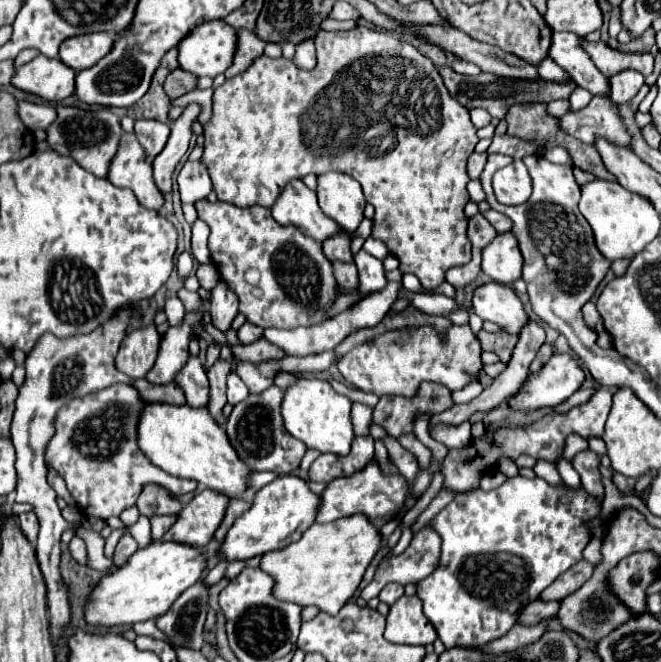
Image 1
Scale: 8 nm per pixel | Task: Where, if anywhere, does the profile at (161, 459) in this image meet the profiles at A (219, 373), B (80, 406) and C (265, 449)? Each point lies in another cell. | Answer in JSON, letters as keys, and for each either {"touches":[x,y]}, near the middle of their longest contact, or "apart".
{"A":{"touches":[213,416]},"B":{"touches":[156,464]},"C":{"touches":[235,449]}}

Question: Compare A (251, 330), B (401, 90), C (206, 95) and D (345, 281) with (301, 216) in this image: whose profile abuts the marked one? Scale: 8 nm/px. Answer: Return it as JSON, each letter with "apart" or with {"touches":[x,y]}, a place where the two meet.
{"A":"apart","B":{"touches":[283,189]},"C":"apart","D":"apart"}

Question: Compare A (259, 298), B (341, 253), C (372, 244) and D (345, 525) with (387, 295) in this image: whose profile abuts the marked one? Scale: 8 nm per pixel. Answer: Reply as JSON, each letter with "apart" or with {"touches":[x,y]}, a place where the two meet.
{"A":{"touches":[295,328]},"B":"apart","C":"apart","D":"apart"}

